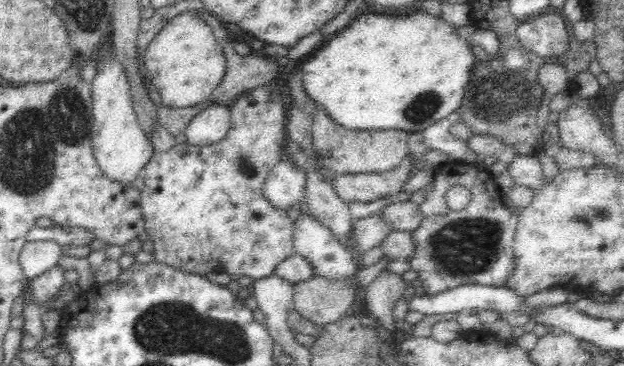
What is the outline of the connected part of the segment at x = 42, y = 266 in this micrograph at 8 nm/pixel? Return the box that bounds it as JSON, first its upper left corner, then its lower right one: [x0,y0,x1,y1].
[18,240,62,281]

